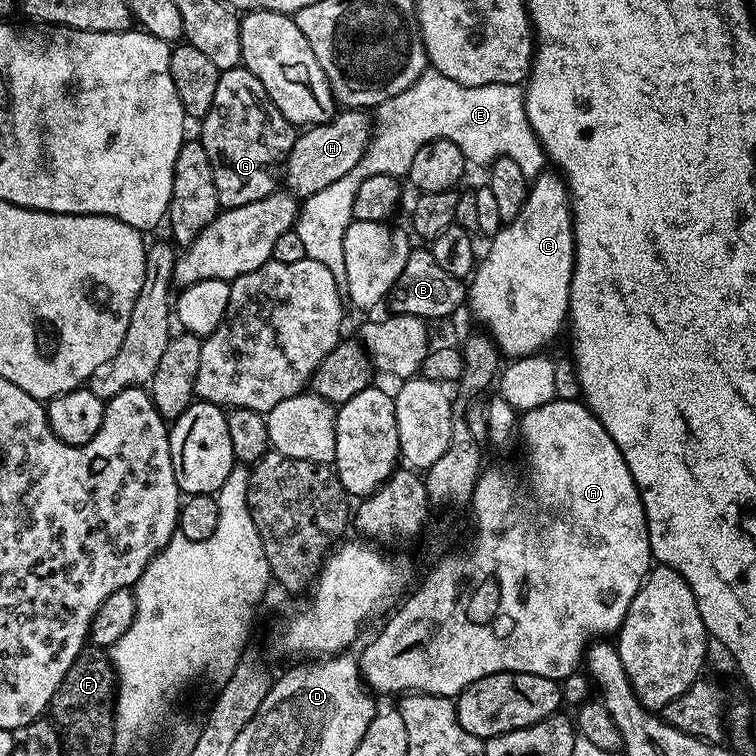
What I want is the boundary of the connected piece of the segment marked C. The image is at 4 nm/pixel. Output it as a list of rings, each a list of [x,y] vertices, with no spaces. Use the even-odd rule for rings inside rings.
[[[545,170],[531,181],[528,197],[522,206],[522,210],[518,214],[518,218],[514,218],[514,222],[503,225],[498,235],[491,237],[488,248],[488,257],[479,261],[478,267],[475,269],[474,275],[470,280],[470,287],[466,292],[466,300],[470,305],[472,304],[472,312],[481,320],[483,327],[486,329],[489,336],[495,340],[501,353],[508,358],[532,358],[535,357],[536,351],[539,348],[544,348],[556,335],[560,332],[560,327],[565,327],[568,319],[568,299],[570,298],[570,282],[572,281],[572,271],[576,265],[576,247],[574,246],[574,234],[572,233],[572,205],[568,198],[567,183],[559,171]]]

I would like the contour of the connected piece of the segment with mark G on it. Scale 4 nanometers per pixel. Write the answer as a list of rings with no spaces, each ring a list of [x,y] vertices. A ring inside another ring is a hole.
[[[243,66],[221,72],[214,102],[203,120],[199,121],[198,139],[210,157],[214,170],[214,186],[218,186],[221,209],[246,206],[266,198],[281,187],[284,161],[288,159],[298,132],[274,106],[266,86]]]

